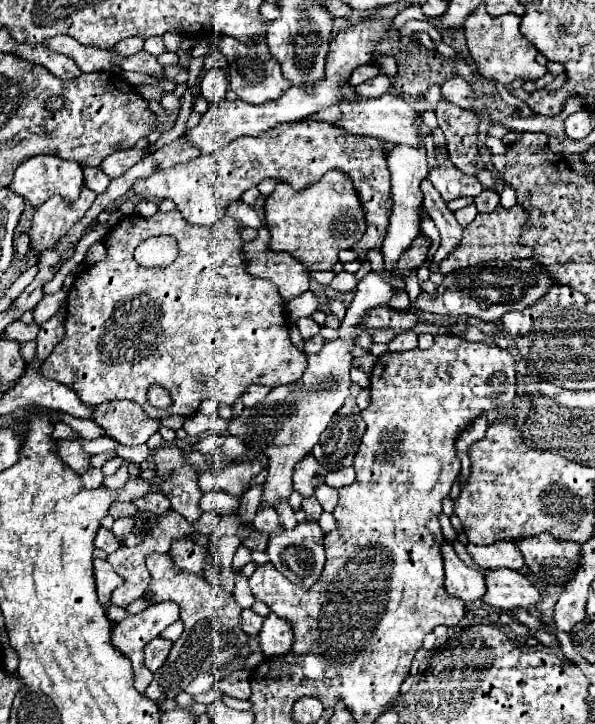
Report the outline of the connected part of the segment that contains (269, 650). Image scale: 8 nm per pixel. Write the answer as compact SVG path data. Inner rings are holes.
M268 615L260 631L260 647L266 657L286 655L294 645L294 629L286 619Z

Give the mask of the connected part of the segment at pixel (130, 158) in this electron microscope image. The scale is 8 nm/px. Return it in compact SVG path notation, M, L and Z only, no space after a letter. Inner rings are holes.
M122 149L122 151L116 151L112 155L108 155L102 163L100 163L100 169L110 177L110 179L116 179L120 177L122 173L126 173L136 161L140 161L144 155L144 149Z

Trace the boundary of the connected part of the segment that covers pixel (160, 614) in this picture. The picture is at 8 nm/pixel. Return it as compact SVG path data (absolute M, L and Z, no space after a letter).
M162 601L162 603L154 603L150 605L148 609L144 609L142 613L136 613L136 615L128 615L124 621L116 623L114 629L112 629L112 643L118 651L122 651L124 655L128 655L128 659L132 661L132 667L134 667L134 687L136 691L144 693L146 687L150 685L152 681L152 673L146 669L144 665L144 657L142 657L142 647L152 641L154 637L158 637L168 625L172 625L180 615L180 607L174 603L174 601Z

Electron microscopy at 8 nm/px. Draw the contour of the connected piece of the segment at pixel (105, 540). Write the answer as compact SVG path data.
M100 529L98 535L96 535L96 541L94 541L94 543L96 543L98 549L104 549L106 553L112 553L112 551L118 549L118 541L116 541L114 533L108 531L108 529Z

